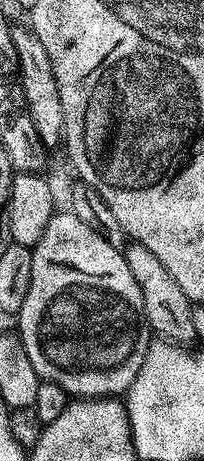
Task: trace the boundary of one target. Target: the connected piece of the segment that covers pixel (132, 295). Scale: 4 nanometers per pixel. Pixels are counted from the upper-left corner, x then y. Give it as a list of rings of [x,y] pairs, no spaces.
[[[72,211],[54,212],[51,223],[47,223],[47,231],[43,231],[43,239],[39,239],[37,245],[32,246],[33,258],[31,259],[31,287],[27,287],[27,299],[23,299],[21,312],[16,314],[16,328],[23,347],[27,351],[27,359],[35,367],[38,377],[42,381],[54,381],[66,389],[74,398],[84,399],[87,397],[112,397],[124,394],[139,375],[139,367],[143,367],[143,359],[147,355],[151,344],[151,330],[149,320],[145,318],[143,307],[143,295],[139,291],[139,283],[135,283],[135,275],[131,275],[131,267],[127,267],[127,259],[124,252],[118,246],[112,245],[104,233],[93,228],[88,221],[79,219]]]

